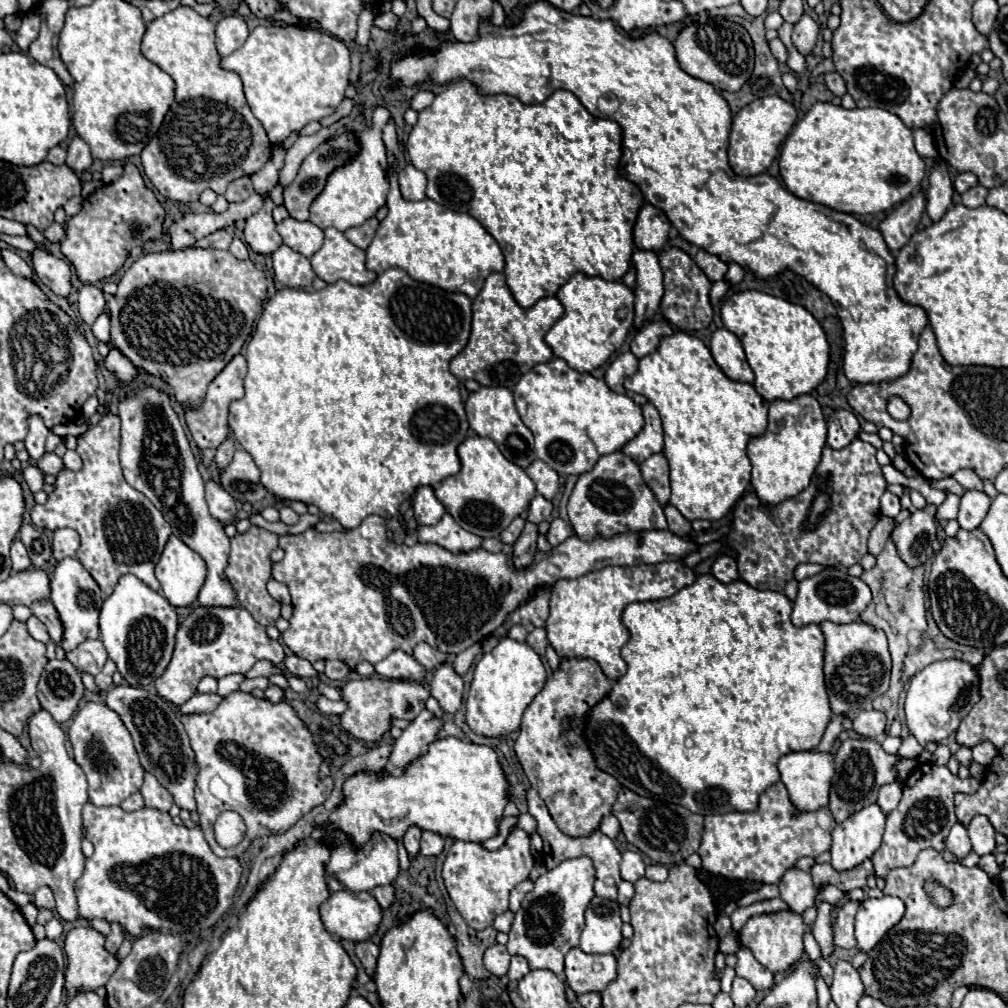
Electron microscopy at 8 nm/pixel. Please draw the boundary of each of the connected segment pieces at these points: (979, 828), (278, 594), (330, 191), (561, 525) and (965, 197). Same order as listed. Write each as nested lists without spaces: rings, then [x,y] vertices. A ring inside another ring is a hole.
[[[978,815],[970,821],[968,825],[968,835],[970,835],[970,841],[972,841],[972,849],[978,853],[978,855],[988,855],[994,851],[996,843],[994,843],[994,829],[992,825],[988,823],[986,817]]]
[[[270,579],[270,581],[268,581],[268,593],[270,593],[278,603],[284,603],[284,605],[290,605],[290,603],[292,603],[292,597],[290,597],[288,587],[286,587],[284,583],[280,583],[280,581]]]
[[[376,107],[372,115],[372,129],[360,133],[360,143],[362,151],[360,155],[350,161],[348,165],[336,169],[328,181],[324,191],[316,197],[316,201],[310,207],[310,221],[318,225],[320,229],[326,227],[336,227],[338,231],[346,231],[350,227],[362,225],[366,219],[374,217],[380,207],[386,205],[388,197],[388,157],[386,157],[386,147],[382,143],[382,127],[386,125],[390,117],[390,111],[386,107]]]
[[[558,517],[558,519],[554,519],[554,521],[550,523],[550,529],[548,529],[548,533],[546,533],[546,539],[548,539],[550,545],[560,545],[560,543],[566,541],[570,535],[572,535],[572,527]]]
[[[982,185],[972,187],[962,194],[962,204],[966,207],[980,207],[986,203],[986,193],[988,193],[988,189],[982,187]]]

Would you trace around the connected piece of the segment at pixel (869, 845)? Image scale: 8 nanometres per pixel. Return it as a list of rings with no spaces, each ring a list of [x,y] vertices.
[[[878,803],[864,807],[862,811],[836,825],[832,831],[832,861],[836,871],[846,871],[870,859],[882,843],[886,815]]]

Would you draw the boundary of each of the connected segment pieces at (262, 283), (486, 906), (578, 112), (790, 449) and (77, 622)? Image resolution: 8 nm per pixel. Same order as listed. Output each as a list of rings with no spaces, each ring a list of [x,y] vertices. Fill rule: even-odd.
[[[182,249],[148,253],[134,261],[122,275],[116,295],[108,299],[112,335],[116,349],[126,355],[134,367],[164,379],[176,395],[178,403],[198,405],[210,381],[238,355],[252,333],[256,315],[262,311],[262,297],[266,297],[266,277],[252,261],[240,261],[230,251],[218,249]],[[180,271],[188,271],[182,279]]]
[[[516,827],[508,835],[506,843],[498,851],[488,851],[480,843],[478,845],[452,845],[444,867],[442,879],[446,891],[466,921],[468,927],[482,931],[492,925],[494,917],[508,911],[508,895],[510,891],[524,879],[528,879],[534,865],[534,857],[530,853],[530,835]]]
[[[458,79],[450,85],[446,85],[446,89],[442,93],[436,95],[434,103],[430,107],[426,107],[424,111],[420,111],[418,123],[414,125],[408,143],[406,143],[410,161],[416,169],[424,171],[428,177],[428,189],[426,195],[430,199],[434,199],[436,203],[452,209],[452,211],[460,211],[460,213],[468,213],[474,219],[480,221],[480,225],[498,241],[498,245],[502,247],[502,253],[506,257],[506,283],[514,295],[514,299],[518,301],[520,307],[528,309],[532,307],[538,299],[542,297],[550,297],[556,295],[556,291],[574,275],[574,273],[584,273],[586,277],[602,277],[608,281],[616,281],[622,279],[624,273],[630,267],[632,261],[632,253],[634,253],[634,239],[632,239],[632,229],[638,217],[638,211],[644,203],[642,191],[628,181],[622,173],[620,173],[620,159],[622,159],[622,127],[612,121],[612,119],[602,119],[602,117],[594,117],[590,115],[584,105],[570,93],[564,89],[554,91],[546,101],[542,103],[532,103],[532,105],[524,105],[522,101],[518,101],[512,95],[482,95],[478,91],[478,87],[468,81],[468,79]]]
[[[800,395],[794,401],[776,399],[770,403],[768,429],[762,437],[748,443],[748,459],[752,465],[752,487],[762,503],[776,505],[796,497],[808,487],[826,445],[826,421],[820,403],[812,395]]]
[[[74,557],[62,559],[50,579],[50,589],[52,589],[52,603],[64,623],[64,639],[62,639],[62,649],[68,653],[74,647],[78,647],[86,639],[96,639],[100,635],[98,631],[98,613],[102,607],[102,591],[92,579],[92,575],[82,567],[82,563]]]

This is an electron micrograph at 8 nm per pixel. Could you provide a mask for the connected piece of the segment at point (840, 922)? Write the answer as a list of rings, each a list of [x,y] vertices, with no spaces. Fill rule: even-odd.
[[[852,901],[852,903],[846,903],[836,921],[834,921],[834,943],[836,947],[844,947],[844,949],[852,949],[856,947],[856,937],[854,937],[854,915],[856,915],[856,909],[858,909],[860,903]]]

